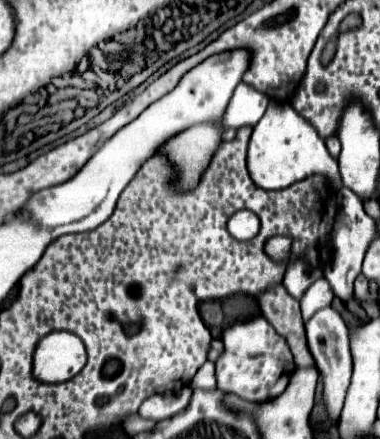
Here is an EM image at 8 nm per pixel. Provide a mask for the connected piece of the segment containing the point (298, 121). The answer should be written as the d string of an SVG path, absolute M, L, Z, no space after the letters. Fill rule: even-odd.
M270 101L264 117L252 127L246 167L248 167L250 179L260 189L266 189L266 191L286 189L292 183L302 181L314 173L326 177L334 191L340 191L340 187L342 187L342 179L338 173L338 161L330 157L322 137L314 129L314 125L310 121L306 121L302 115L298 115L294 111L294 107L288 103Z

